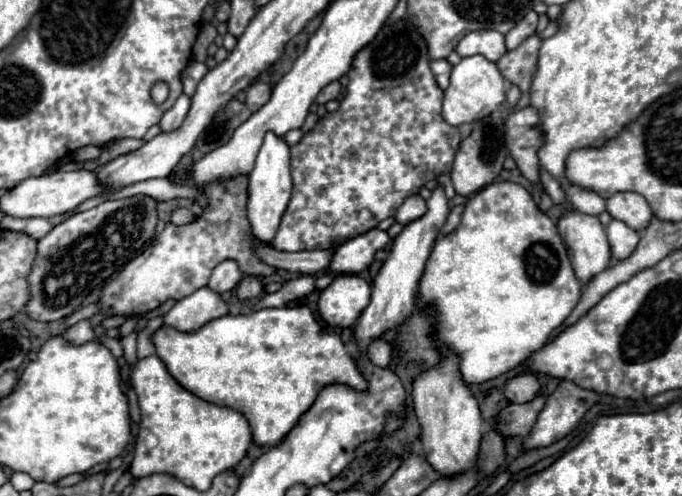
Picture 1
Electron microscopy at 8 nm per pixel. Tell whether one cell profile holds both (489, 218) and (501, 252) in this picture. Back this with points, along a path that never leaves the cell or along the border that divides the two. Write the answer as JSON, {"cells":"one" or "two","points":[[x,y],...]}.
{"cells":"one","points":[[496,251]]}

